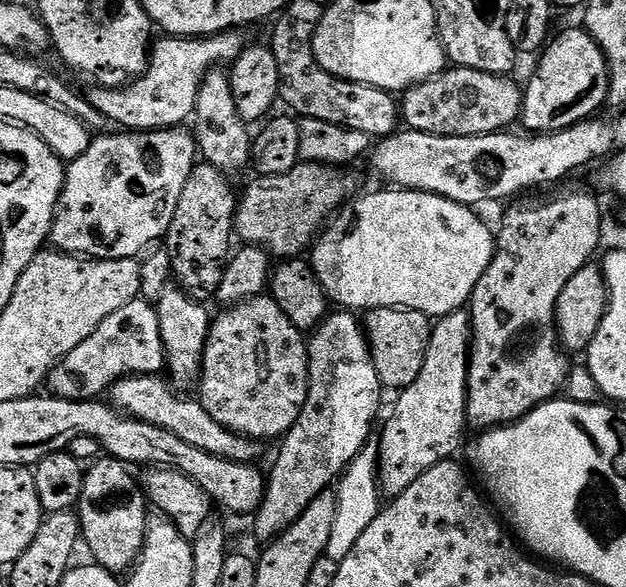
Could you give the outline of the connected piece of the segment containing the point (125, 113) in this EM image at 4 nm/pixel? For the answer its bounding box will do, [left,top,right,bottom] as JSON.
[89,30,245,132]

